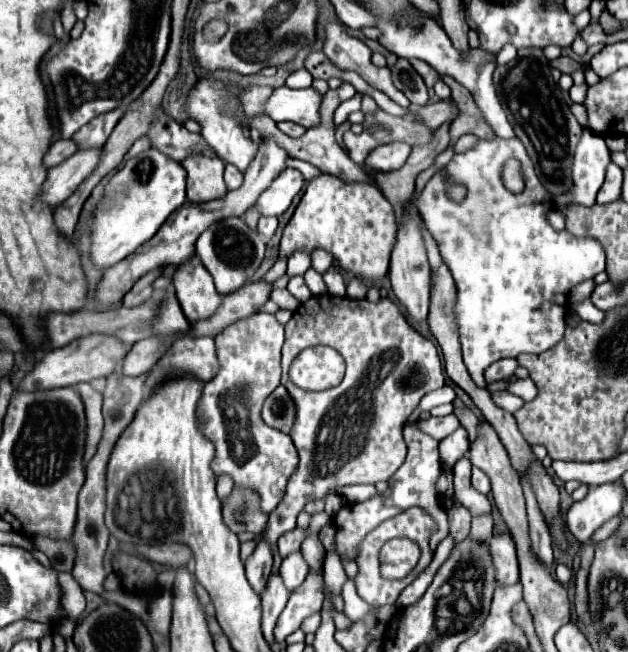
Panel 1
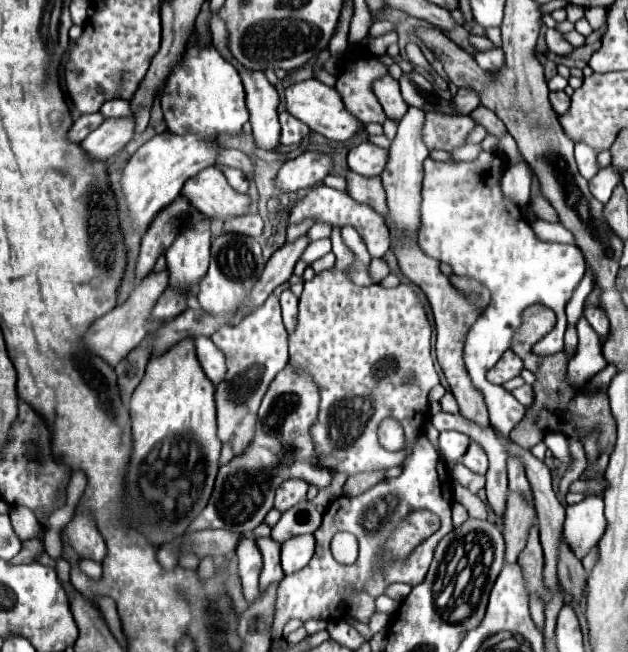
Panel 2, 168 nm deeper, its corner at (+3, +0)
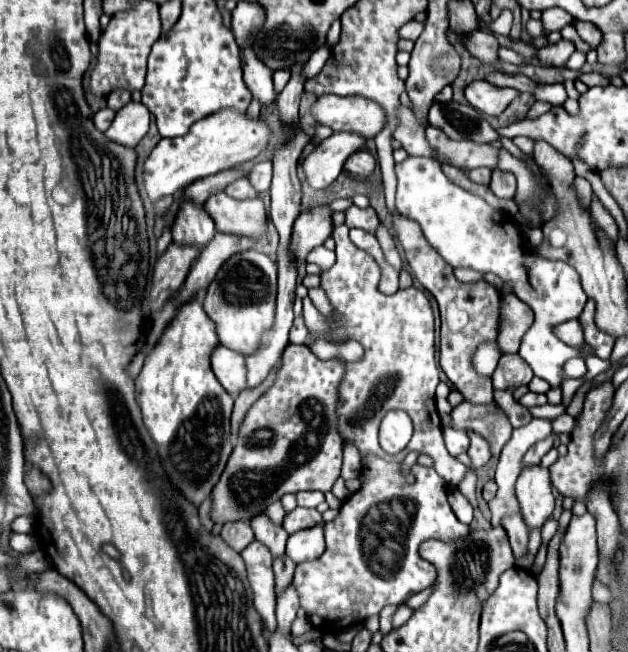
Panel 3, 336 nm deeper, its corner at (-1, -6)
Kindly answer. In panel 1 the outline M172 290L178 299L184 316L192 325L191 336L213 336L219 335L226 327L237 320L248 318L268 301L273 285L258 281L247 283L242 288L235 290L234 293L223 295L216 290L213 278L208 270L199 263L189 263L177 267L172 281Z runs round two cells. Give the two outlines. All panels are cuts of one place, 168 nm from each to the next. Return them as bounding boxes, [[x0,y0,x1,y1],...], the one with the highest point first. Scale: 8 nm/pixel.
[[171,262,223,325],[191,281,273,336]]

